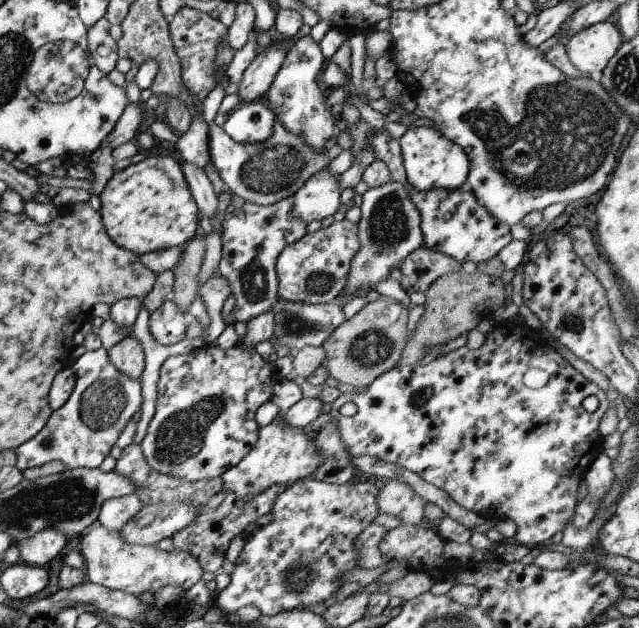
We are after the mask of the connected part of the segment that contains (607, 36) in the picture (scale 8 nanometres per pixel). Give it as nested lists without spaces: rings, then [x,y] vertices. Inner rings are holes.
[[[605,20],[578,31],[564,48],[573,67],[597,79],[621,42],[616,24]]]

